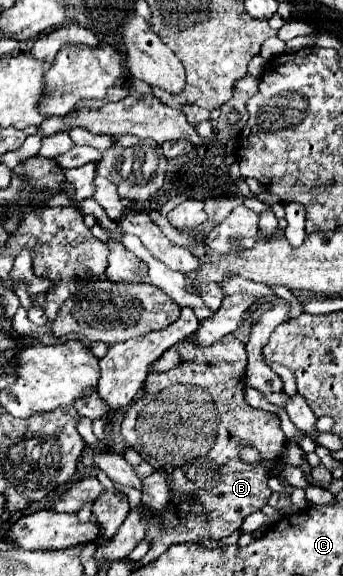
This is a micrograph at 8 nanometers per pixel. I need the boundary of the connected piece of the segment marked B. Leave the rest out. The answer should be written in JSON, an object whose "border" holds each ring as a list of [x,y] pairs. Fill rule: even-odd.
{"border":[[[229,334],[207,348],[191,350],[191,346],[185,344],[183,356],[185,358],[181,366],[163,374],[147,376],[143,390],[133,400],[133,404],[129,404],[125,420],[121,424],[125,444],[139,452],[143,460],[149,462],[155,470],[167,472],[175,492],[197,492],[199,504],[195,504],[193,512],[197,512],[197,508],[201,508],[203,512],[205,508],[203,516],[195,514],[187,518],[177,518],[167,512],[159,514],[161,520],[169,520],[177,530],[175,536],[167,536],[169,544],[197,542],[197,538],[219,540],[231,536],[241,526],[245,516],[261,510],[267,504],[271,488],[267,486],[269,472],[265,472],[265,468],[269,468],[269,464],[277,464],[285,452],[285,434],[279,428],[279,420],[271,412],[251,408],[243,400],[243,368],[247,366],[247,356],[245,344],[241,340]],[[245,446],[259,450],[261,464],[245,464],[245,460],[241,460],[241,448]]]}

